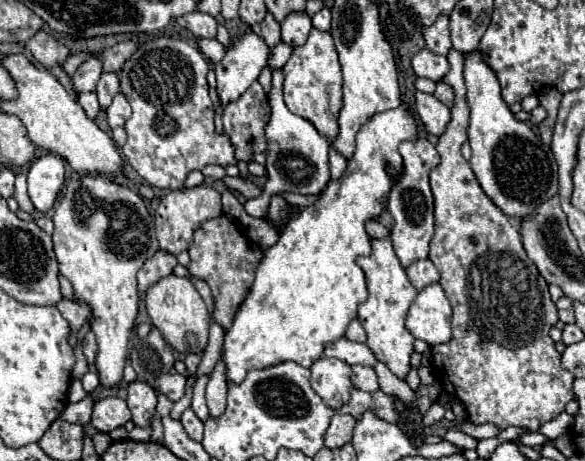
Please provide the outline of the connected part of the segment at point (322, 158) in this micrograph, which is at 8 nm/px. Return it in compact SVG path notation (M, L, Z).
M274 70L272 72L272 86L268 90L268 102L270 102L270 120L266 124L266 184L264 184L264 192L258 200L260 208L258 212L252 212L250 204L256 200L248 200L244 204L244 208L248 208L248 214L254 218L266 218L266 200L272 194L280 194L280 192L296 192L296 194L320 194L326 184L330 182L330 166L328 166L328 150L330 150L330 140L320 136L318 130L314 128L312 122L308 122L306 118L300 118L296 114L292 114L284 100L282 100L282 70Z

